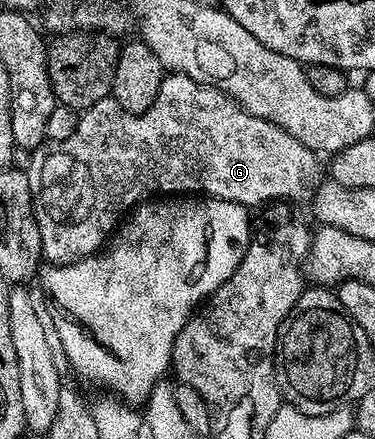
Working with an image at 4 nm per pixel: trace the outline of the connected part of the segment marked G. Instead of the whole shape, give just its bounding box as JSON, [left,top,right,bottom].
[26,72,322,265]

